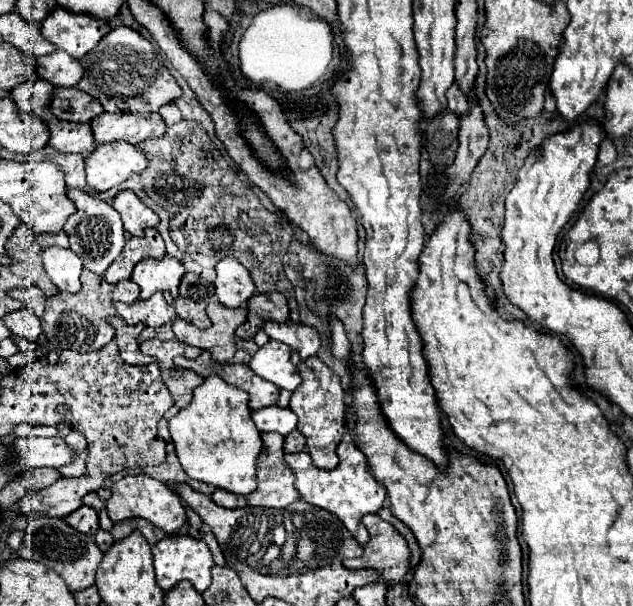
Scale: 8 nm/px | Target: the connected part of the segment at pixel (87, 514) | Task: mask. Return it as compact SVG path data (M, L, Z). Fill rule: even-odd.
M81 506L77 508L77 512L71 512L69 516L63 518L71 528L83 532L83 534L95 534L99 528L99 520L97 520L97 512L89 506Z

